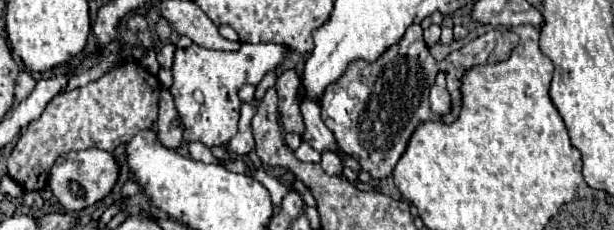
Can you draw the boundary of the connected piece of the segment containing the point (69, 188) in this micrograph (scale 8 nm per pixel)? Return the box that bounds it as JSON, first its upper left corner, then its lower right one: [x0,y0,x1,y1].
[49,149,119,211]

